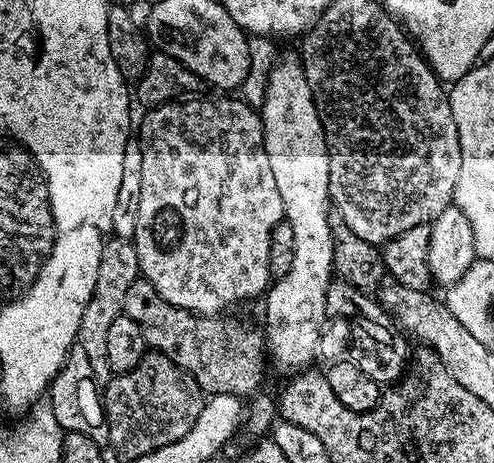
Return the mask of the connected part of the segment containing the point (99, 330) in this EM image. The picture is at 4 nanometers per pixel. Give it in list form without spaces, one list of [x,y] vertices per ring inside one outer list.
[[[108,238],[101,249],[101,265],[97,265],[97,285],[93,285],[93,293],[85,305],[85,313],[81,313],[77,340],[77,346],[85,349],[85,357],[89,357],[89,365],[93,365],[95,382],[100,385],[105,385],[112,376],[109,357],[105,353],[105,337],[113,321],[117,321],[117,317],[123,314],[125,293],[137,278],[140,278],[140,273],[134,242],[130,239]]]

